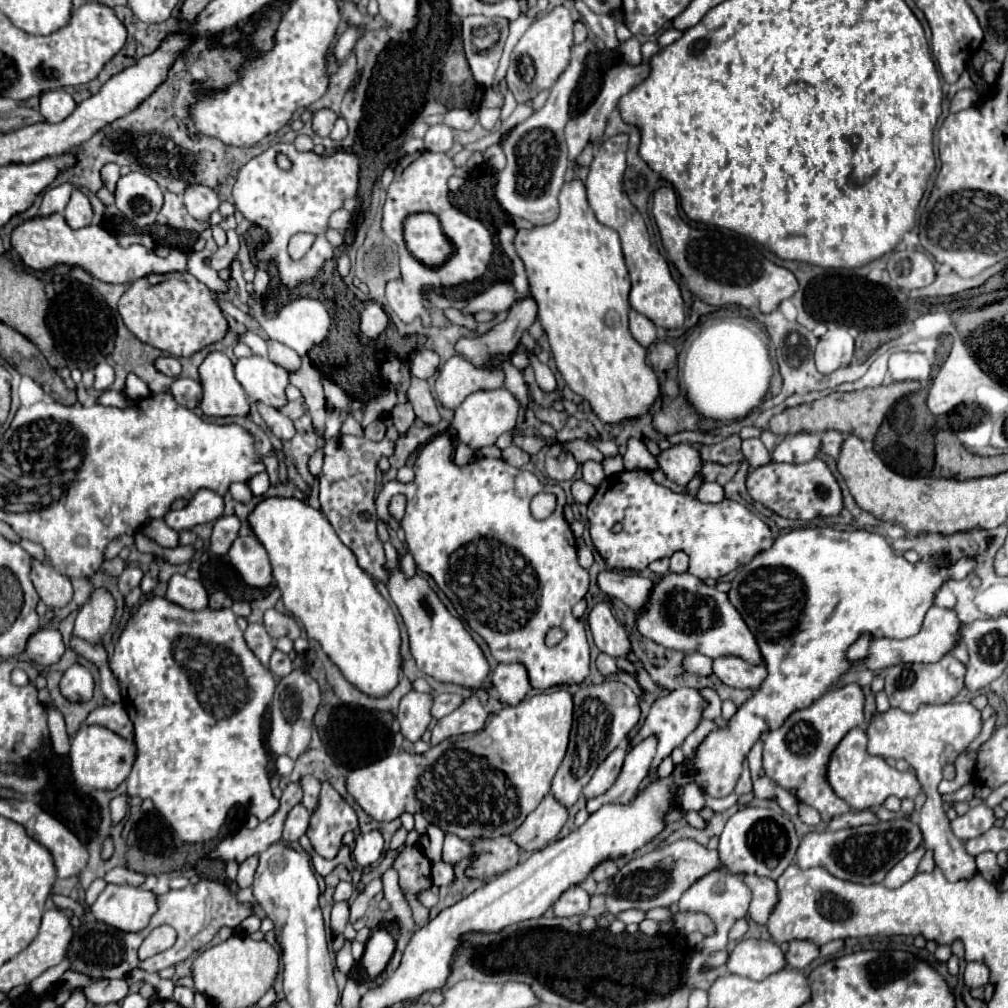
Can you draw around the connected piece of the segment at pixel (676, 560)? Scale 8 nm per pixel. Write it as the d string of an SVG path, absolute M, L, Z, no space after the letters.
M675 553L673 557L671 557L671 573L685 573L687 571L687 565L689 565L689 557L685 555L685 553Z

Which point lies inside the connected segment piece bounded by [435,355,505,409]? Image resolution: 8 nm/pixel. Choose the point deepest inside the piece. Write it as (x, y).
(457, 379)

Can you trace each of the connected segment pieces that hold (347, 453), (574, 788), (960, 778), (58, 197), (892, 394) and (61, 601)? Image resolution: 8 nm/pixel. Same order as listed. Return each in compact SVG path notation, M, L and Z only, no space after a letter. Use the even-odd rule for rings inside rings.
M389 427L387 437L381 443L373 443L365 437L337 435L323 445L323 469L319 473L321 483L321 511L337 531L339 539L357 555L359 565L373 577L387 581L385 551L377 537L377 513L375 513L375 469L381 455L389 457L397 441L397 429Z
M603 681L599 685L581 687L573 695L573 729L569 737L567 755L557 769L551 785L551 795L563 805L571 807L581 795L581 789L589 783L599 763L627 739L629 731L637 725L641 709L637 695L621 681Z
M969 753L969 755L959 755L957 761L955 761L955 767L957 767L957 775L953 781L943 781L941 783L941 793L953 793L957 791L959 787L963 787L965 783L971 781L973 777L973 771L975 771L975 753ZM945 787L945 789L943 789Z
M61 183L57 187L51 187L43 193L43 201L41 201L41 209L39 215L53 215L53 213L61 213L65 209L65 203L69 203L69 195L71 195L73 187L69 183Z
M905 381L905 383L891 383L891 385L873 387L873 389L861 389L861 391L853 391L853 393L831 393L815 403L791 407L791 409L785 409L783 413L775 415L771 419L771 431L777 435L789 435L789 433L801 433L801 431L823 433L823 431L835 429L843 435L851 433L863 441L873 441L881 421L885 419L887 411L893 407L893 403L907 393L919 391L919 387L921 385L917 381Z
M33 559L33 563L31 563L31 581L33 581L41 601L51 609L65 607L73 597L73 587L71 587L69 577L61 575L49 563Z

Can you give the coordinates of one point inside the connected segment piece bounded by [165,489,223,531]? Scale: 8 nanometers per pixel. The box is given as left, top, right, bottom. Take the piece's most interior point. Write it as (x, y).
(206, 506)

